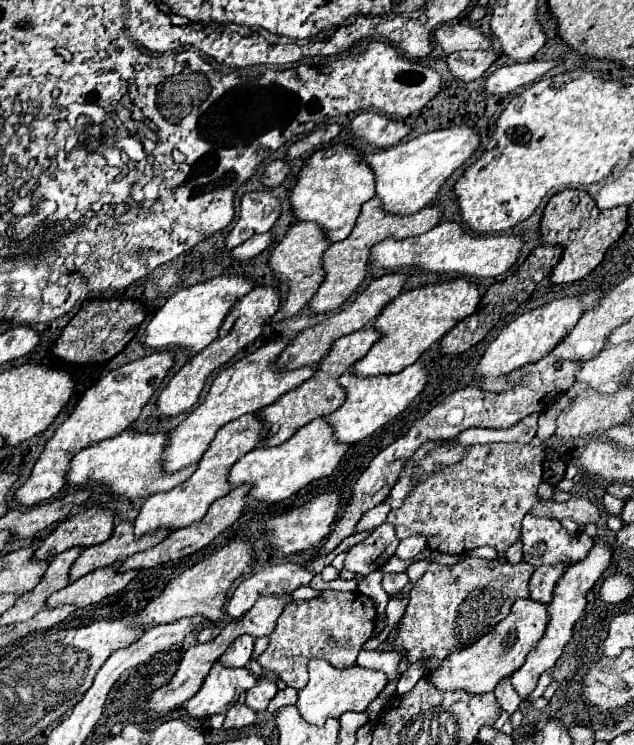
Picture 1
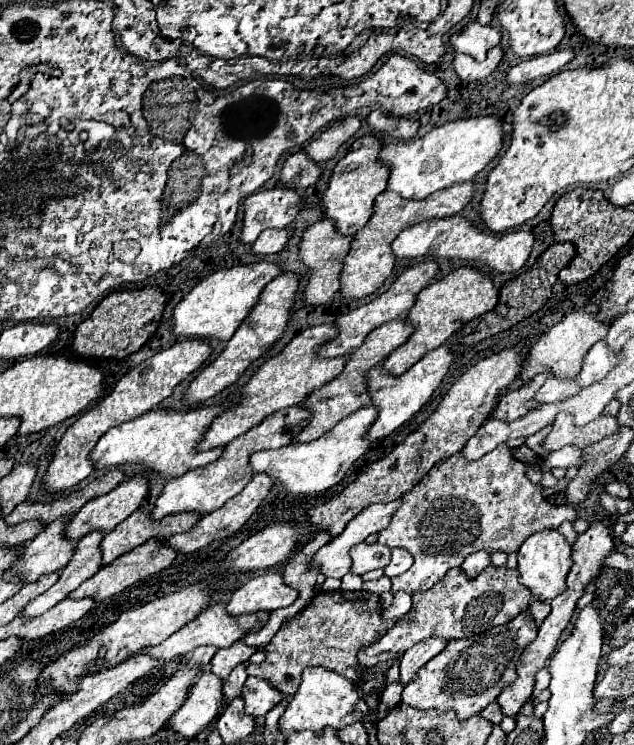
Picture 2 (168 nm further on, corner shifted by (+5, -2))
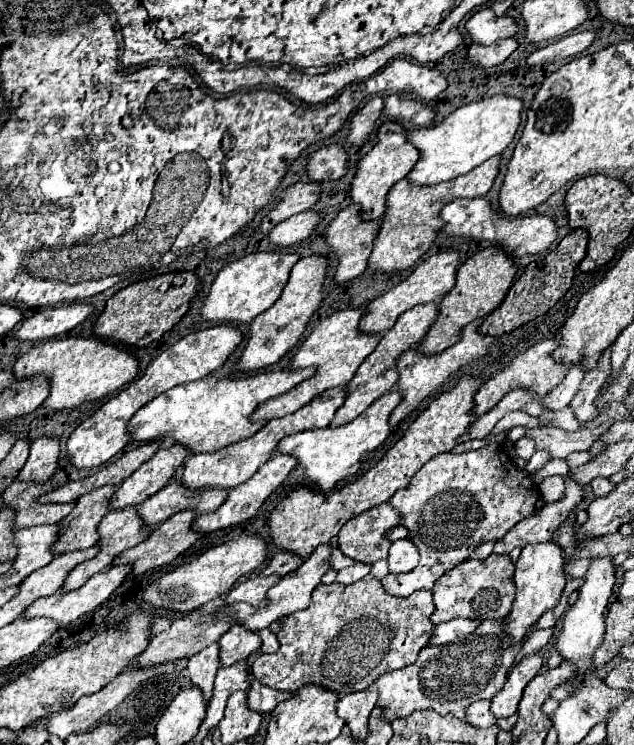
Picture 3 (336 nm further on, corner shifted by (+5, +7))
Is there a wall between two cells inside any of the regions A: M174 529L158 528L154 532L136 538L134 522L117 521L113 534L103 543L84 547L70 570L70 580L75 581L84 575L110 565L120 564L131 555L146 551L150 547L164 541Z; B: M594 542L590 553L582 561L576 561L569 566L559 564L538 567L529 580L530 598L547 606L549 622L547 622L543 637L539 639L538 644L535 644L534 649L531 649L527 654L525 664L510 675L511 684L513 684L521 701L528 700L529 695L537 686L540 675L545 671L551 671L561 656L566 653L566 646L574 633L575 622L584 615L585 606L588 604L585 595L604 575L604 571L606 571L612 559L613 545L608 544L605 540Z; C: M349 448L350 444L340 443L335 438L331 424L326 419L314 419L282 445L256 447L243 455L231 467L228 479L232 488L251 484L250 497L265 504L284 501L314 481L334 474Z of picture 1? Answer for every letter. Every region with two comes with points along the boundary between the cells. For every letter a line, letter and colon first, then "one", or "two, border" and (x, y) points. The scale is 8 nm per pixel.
A: one
B: two, border (567, 566), (552, 589), (548, 606)
C: one

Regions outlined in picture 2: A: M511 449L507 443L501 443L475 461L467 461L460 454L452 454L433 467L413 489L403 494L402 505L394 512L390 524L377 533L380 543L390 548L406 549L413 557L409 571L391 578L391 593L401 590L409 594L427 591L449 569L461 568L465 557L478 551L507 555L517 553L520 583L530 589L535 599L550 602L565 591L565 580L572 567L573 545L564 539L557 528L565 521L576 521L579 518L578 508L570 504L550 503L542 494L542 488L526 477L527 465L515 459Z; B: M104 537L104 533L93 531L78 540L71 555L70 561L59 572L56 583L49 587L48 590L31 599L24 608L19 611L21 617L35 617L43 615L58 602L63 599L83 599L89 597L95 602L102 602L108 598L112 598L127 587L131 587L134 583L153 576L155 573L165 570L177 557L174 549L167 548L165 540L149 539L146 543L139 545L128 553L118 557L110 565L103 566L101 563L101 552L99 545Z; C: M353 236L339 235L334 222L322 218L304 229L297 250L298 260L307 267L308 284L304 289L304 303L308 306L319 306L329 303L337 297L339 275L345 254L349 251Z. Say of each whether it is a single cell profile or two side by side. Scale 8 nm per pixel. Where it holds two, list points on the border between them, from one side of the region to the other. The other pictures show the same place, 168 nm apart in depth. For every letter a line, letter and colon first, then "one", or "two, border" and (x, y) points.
A: two, border (556, 529), (547, 527), (530, 534), (521, 543), (517, 552)
B: two, border (102, 566), (76, 587), (68, 597)
C: one

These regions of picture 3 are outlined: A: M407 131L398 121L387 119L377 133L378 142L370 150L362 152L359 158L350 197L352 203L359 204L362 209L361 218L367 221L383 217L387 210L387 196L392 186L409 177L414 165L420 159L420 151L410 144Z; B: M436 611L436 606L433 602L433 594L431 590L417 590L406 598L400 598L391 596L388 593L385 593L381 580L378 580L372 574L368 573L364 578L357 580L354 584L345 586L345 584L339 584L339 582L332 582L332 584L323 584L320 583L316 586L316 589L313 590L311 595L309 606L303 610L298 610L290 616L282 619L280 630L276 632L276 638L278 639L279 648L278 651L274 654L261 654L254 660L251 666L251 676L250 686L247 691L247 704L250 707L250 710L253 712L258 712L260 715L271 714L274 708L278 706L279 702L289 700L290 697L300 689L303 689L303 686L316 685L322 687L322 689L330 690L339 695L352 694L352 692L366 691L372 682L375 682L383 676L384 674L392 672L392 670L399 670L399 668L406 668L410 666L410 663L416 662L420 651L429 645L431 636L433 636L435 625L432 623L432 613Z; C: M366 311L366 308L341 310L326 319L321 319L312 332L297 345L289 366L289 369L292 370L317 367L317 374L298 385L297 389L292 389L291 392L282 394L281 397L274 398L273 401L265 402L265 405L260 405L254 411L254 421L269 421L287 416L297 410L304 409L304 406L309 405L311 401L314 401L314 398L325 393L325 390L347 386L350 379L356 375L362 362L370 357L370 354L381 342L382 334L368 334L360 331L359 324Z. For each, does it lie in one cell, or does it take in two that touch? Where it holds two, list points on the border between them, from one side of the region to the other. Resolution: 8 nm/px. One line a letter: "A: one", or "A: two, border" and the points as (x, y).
A: one
B: two, border (251, 675), (269, 687), (289, 691), (293, 694)
C: one

